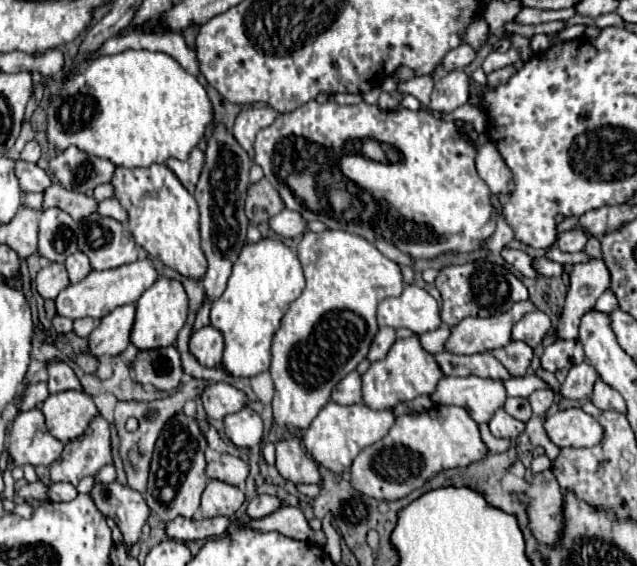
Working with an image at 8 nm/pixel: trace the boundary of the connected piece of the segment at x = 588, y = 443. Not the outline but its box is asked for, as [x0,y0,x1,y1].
[544,409,602,447]

